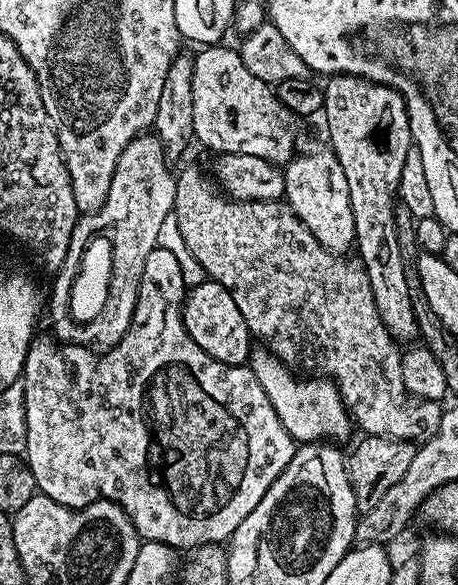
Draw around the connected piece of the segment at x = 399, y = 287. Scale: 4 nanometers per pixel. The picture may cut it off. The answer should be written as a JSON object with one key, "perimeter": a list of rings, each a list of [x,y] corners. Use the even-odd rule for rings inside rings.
{"perimeter":[[[333,74],[323,84],[323,112],[328,131],[328,143],[340,160],[344,177],[348,180],[348,193],[352,204],[354,221],[355,250],[362,266],[366,269],[369,285],[373,291],[373,301],[380,313],[381,321],[394,340],[410,343],[419,338],[416,317],[405,280],[405,267],[400,254],[399,236],[396,235],[395,207],[396,188],[400,173],[407,159],[408,151],[414,147],[411,135],[409,110],[403,93],[388,88],[387,84],[368,82],[361,77],[345,74]]]}

